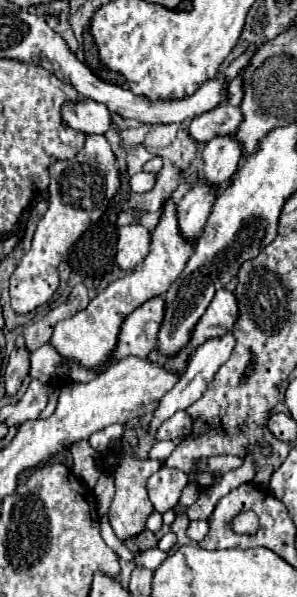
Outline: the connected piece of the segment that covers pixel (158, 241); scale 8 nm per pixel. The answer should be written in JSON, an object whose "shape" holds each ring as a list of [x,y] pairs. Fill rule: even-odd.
{"shape":[[[166,200],[164,214],[162,214],[162,218],[160,218],[160,222],[158,222],[158,226],[152,234],[150,252],[148,252],[144,264],[138,266],[134,272],[130,272],[130,274],[118,278],[116,282],[112,282],[106,290],[102,290],[98,296],[94,296],[84,310],[80,310],[72,318],[60,320],[54,326],[50,344],[62,356],[80,362],[88,370],[102,372],[106,368],[108,360],[110,360],[110,352],[116,346],[120,324],[124,322],[124,318],[130,312],[134,312],[138,306],[142,306],[146,300],[150,300],[154,296],[162,296],[168,290],[168,286],[180,276],[180,272],[184,270],[192,252],[194,252],[194,244],[186,242],[180,236],[178,222],[176,222],[176,204]]]}

